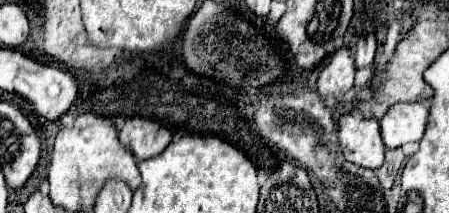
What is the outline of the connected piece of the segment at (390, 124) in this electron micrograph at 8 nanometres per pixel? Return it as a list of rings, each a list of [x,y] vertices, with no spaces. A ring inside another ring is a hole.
[[[396,103],[382,119],[380,131],[388,149],[402,147],[410,141],[420,141],[428,121],[428,105],[422,103]]]

